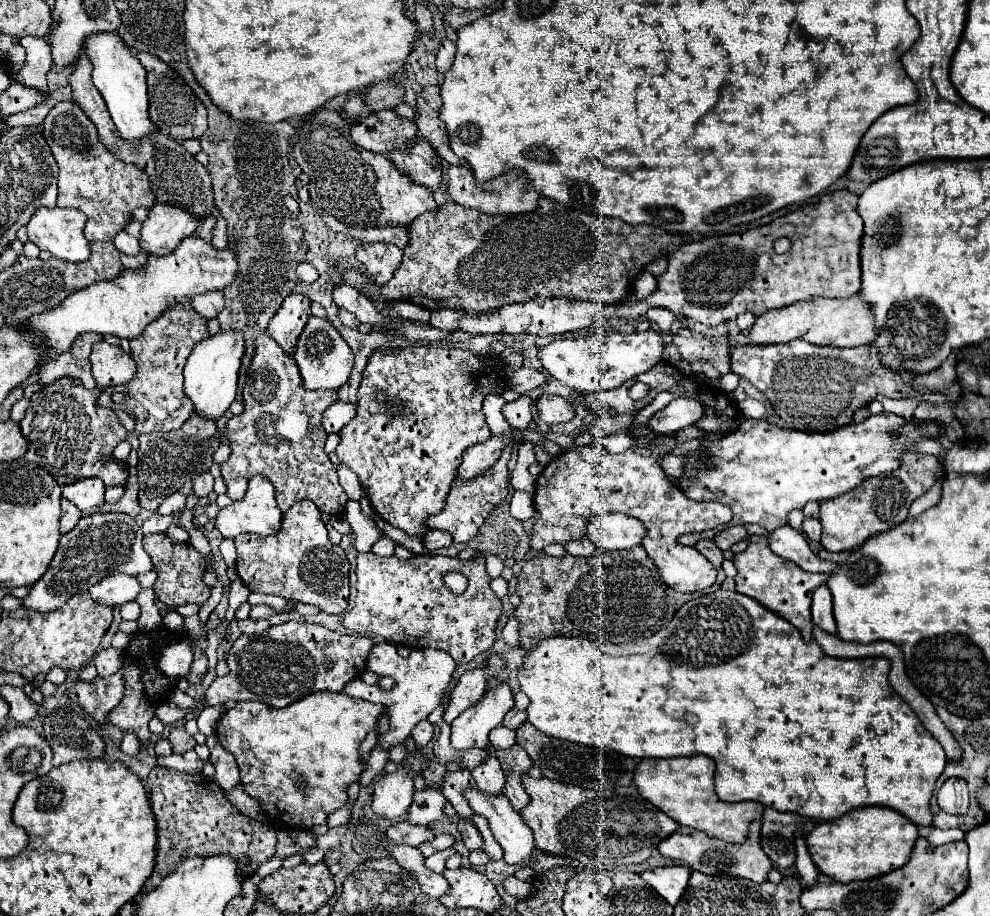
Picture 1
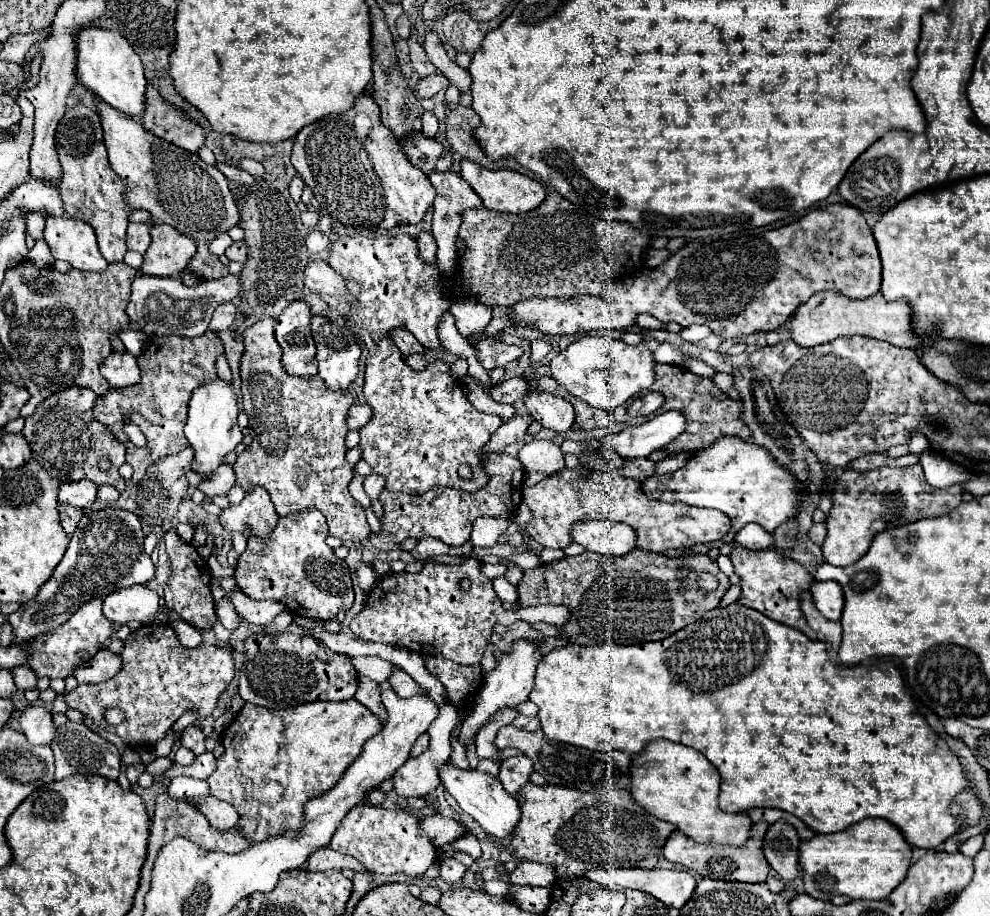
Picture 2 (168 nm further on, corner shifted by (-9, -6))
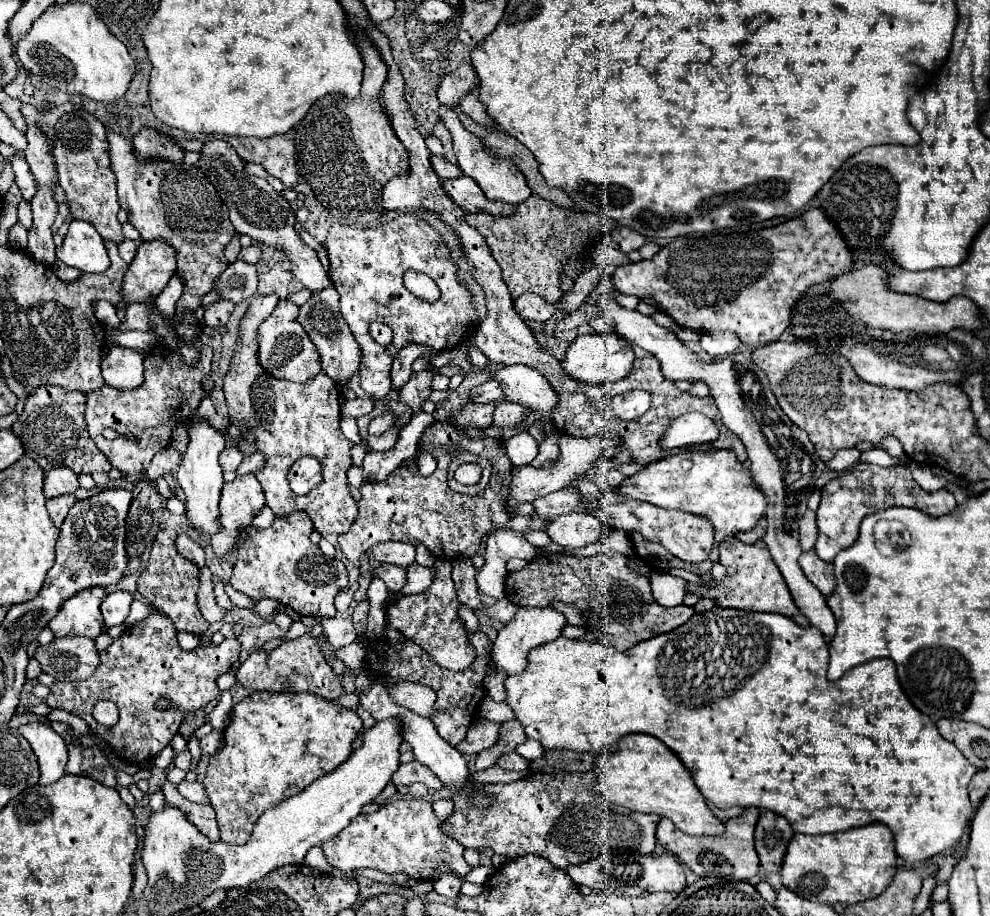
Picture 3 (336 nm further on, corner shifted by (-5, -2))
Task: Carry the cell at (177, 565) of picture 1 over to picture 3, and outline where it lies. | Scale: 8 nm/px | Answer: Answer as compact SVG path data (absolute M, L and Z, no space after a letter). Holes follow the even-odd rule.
M173 528L159 530L159 534L153 542L153 550L151 550L147 568L141 572L141 576L137 580L137 586L139 586L137 592L143 594L145 598L149 598L157 610L165 612L173 620L177 630L191 632L195 636L203 636L205 630L209 628L209 622L203 618L199 604L197 604L199 568L197 568L197 564L193 564L191 560L183 558L177 552L175 538L177 538L177 532Z

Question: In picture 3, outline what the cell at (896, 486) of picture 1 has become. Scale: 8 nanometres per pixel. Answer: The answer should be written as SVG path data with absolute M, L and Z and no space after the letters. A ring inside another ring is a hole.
M859 462L853 470L841 472L837 478L829 480L821 490L821 504L817 508L817 526L819 526L819 538L815 544L815 552L821 560L833 562L833 558L853 546L853 542L859 536L859 524L865 516L893 508L893 506L909 506L909 508L921 508L929 514L949 514L957 506L955 496L949 490L937 490L927 492L913 480L907 466L891 466L881 468L875 464Z

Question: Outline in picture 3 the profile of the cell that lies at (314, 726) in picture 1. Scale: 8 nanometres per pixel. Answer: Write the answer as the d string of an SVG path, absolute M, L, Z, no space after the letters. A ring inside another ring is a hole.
M253 692L235 704L231 722L223 732L223 748L219 748L209 762L203 788L217 812L217 822L221 830L221 840L229 844L245 844L251 836L251 830L265 808L273 808L279 802L303 792L317 778L333 772L343 764L353 752L353 740L363 730L361 718L351 708L343 708L333 700L325 700L317 694L271 694L271 692Z

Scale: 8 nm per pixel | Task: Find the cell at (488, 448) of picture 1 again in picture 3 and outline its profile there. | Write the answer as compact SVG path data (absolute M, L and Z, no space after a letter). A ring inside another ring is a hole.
M499 402L495 412L493 412L493 426L499 426L499 428L505 428L505 426L517 426L521 424L531 412L529 408L521 406L521 404L513 404L513 402Z

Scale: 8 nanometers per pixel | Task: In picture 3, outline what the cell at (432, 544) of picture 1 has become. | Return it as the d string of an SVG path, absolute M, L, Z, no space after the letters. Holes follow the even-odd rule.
M385 542L377 544L377 548L371 550L373 558L387 564L397 564L401 568L407 568L415 562L415 546L405 542Z

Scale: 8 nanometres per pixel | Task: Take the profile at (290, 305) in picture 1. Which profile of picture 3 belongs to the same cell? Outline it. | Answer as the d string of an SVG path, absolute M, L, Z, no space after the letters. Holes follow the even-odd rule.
M279 300L275 312L271 312L271 316L259 328L259 360L263 368L275 378L291 382L307 382L309 378L321 372L321 360L307 332L299 324L297 312L299 312L297 304L289 300Z

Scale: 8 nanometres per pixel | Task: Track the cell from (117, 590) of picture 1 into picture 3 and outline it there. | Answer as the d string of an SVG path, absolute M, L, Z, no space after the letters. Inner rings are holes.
M115 590L109 592L105 596L105 600L101 602L101 612L103 612L103 620L107 626L119 626L125 622L125 618L129 616L129 608L133 602L133 594L125 592L125 590Z

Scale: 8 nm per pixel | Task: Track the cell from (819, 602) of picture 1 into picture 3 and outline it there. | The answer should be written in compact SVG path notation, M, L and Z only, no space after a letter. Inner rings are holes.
M803 552L799 558L799 566L803 568L805 576L813 582L813 586L817 586L817 590L829 598L837 584L835 584L835 572L833 572L833 564L825 564L823 560L819 560L819 556L815 552Z

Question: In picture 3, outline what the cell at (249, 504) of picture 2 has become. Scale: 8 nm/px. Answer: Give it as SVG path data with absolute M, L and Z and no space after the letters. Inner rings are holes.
M245 474L239 480L235 478L233 482L223 484L219 502L219 524L222 530L211 538L211 546L218 560L233 546L235 530L239 526L251 524L251 520L263 510L263 506L265 496L255 474Z

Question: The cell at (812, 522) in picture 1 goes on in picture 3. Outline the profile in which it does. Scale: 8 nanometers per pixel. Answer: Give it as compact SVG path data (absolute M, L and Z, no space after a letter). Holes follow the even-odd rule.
M805 512L799 520L799 542L803 552L811 552L817 540L817 518L815 512Z

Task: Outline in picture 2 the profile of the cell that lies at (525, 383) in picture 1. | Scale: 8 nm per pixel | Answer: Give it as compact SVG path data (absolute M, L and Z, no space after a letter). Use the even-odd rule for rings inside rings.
M519 376L519 378L509 378L509 380L503 380L501 384L495 384L491 388L491 398L497 400L497 402L503 402L503 404L513 404L517 400L523 398L523 394L527 392L527 384L523 380L525 376Z

